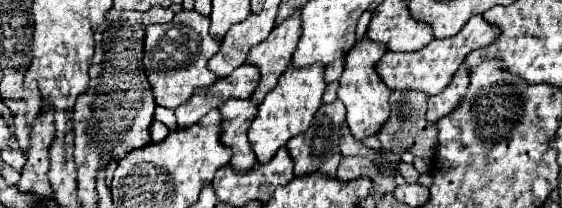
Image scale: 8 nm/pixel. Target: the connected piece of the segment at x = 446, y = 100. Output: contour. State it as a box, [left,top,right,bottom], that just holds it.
[427,66,469,124]

